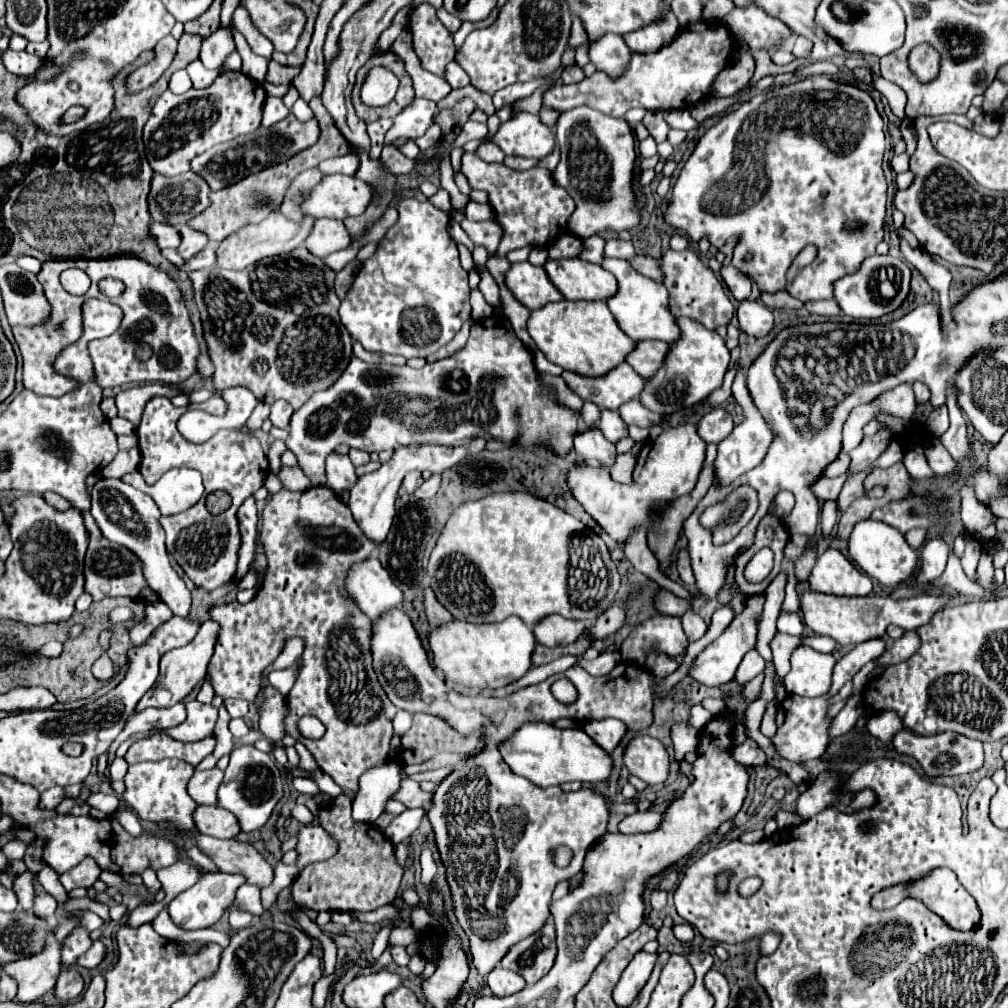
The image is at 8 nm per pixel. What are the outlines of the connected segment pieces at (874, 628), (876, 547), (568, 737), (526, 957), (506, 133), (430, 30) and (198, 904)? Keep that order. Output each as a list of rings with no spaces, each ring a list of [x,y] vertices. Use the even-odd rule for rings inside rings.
[[[811,589],[801,591],[799,605],[803,611],[805,625],[815,631],[817,635],[827,635],[835,639],[841,645],[857,645],[867,639],[883,637],[885,627],[891,623],[903,623],[903,631],[913,631],[915,627],[921,627],[929,623],[929,619],[947,603],[947,597],[931,597],[931,595],[919,595],[911,599],[893,599],[893,597],[835,597],[825,593],[815,593]]]
[[[865,519],[861,523],[855,523],[849,541],[847,541],[849,557],[851,561],[863,569],[869,577],[877,579],[881,585],[895,587],[901,581],[907,581],[913,577],[917,569],[917,553],[907,545],[905,537],[895,529],[885,523],[877,523],[875,519]]]
[[[523,723],[509,739],[499,743],[501,757],[509,769],[541,787],[561,785],[567,781],[599,783],[611,775],[609,755],[595,745],[583,729],[557,729],[549,723]]]
[[[549,919],[543,929],[517,945],[503,957],[501,967],[519,973],[527,985],[537,983],[551,967],[555,959],[555,933],[553,933],[553,919]]]
[[[519,111],[515,117],[501,123],[489,141],[505,155],[543,159],[555,145],[555,133],[539,121],[539,115]]]
[[[419,5],[411,13],[409,31],[413,35],[415,53],[427,71],[443,77],[445,65],[453,61],[453,33],[437,19],[431,5]]]
[[[203,871],[201,879],[187,891],[179,893],[167,907],[167,913],[171,917],[173,923],[177,923],[181,929],[191,931],[191,929],[203,929],[203,927],[211,927],[213,923],[217,923],[223,913],[231,907],[237,889],[243,885],[245,877],[243,875],[229,875],[223,871],[211,873],[211,871]]]

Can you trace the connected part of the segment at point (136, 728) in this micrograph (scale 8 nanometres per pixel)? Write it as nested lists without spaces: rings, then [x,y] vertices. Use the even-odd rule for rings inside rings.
[[[175,703],[173,707],[165,707],[165,709],[145,709],[135,713],[129,723],[125,725],[125,729],[119,733],[119,737],[115,739],[115,743],[109,748],[108,764],[110,765],[115,758],[115,752],[119,743],[123,743],[125,739],[129,739],[129,735],[133,733],[145,733],[149,729],[165,729],[165,727],[175,727],[179,723],[183,723],[187,717],[185,711],[185,703]]]

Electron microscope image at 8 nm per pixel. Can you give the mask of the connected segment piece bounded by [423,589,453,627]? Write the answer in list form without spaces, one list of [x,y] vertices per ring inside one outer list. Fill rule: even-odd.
[[[425,589],[425,599],[423,599],[423,605],[425,605],[425,615],[427,615],[427,621],[431,627],[437,627],[437,625],[443,625],[447,621],[451,621],[451,613],[435,599],[435,593],[431,589]]]

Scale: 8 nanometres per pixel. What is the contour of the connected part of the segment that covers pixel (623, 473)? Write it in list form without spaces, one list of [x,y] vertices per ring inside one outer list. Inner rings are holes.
[[[635,443],[633,451],[631,453],[625,453],[625,455],[619,455],[615,465],[611,467],[611,479],[617,481],[617,483],[623,483],[623,485],[633,485],[633,467],[637,463],[637,453],[639,453],[641,445]]]

